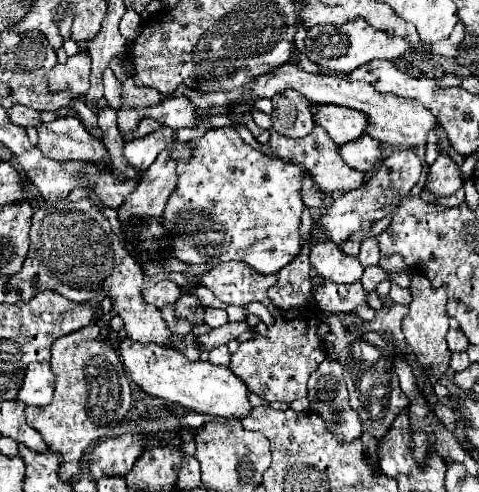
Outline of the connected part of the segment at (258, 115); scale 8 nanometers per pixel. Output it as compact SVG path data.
M252 108L252 116L254 116L254 122L258 124L260 130L272 130L272 118L264 112L260 112L258 108Z

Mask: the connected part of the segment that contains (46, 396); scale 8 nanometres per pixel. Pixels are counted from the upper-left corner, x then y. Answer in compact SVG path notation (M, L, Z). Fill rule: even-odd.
M32 364L26 370L24 384L16 396L18 402L24 402L26 406L46 406L52 402L54 394L54 374L48 364Z

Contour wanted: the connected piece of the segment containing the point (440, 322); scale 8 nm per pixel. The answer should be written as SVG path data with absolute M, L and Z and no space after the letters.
M414 276L412 278L412 302L410 302L410 314L404 318L402 322L402 330L404 330L404 338L406 344L410 346L410 350L416 354L418 362L432 370L436 378L440 378L450 364L450 356L452 352L446 346L446 332L448 332L448 314L446 314L446 290L444 286L436 288L428 282L428 278L424 276Z

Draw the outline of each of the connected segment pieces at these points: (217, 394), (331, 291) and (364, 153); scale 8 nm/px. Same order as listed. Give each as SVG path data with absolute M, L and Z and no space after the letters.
M112 340L116 348L120 348L120 358L126 366L128 376L148 394L164 398L168 402L178 402L184 408L194 412L224 416L224 418L246 418L252 410L248 400L248 386L230 372L226 366L214 366L210 362L192 362L176 348L162 348L156 344L140 344L132 340Z
M320 282L312 292L320 310L334 312L334 314L356 312L360 304L366 304L366 296L368 296L360 282L352 282L352 284Z
M362 134L360 138L346 142L338 148L338 154L344 162L348 162L348 166L352 170L360 170L366 172L370 170L374 164L378 164L380 158L380 142L376 142L374 138L370 138L368 134Z

